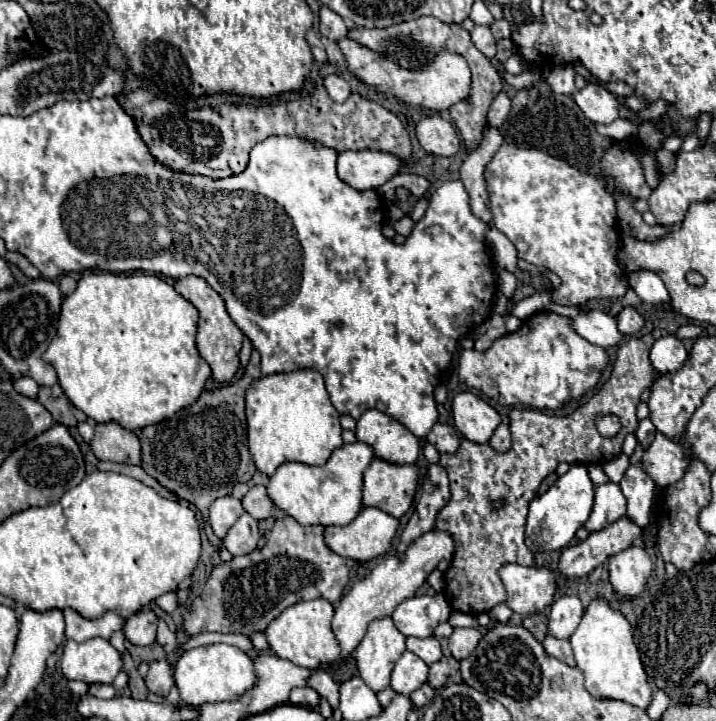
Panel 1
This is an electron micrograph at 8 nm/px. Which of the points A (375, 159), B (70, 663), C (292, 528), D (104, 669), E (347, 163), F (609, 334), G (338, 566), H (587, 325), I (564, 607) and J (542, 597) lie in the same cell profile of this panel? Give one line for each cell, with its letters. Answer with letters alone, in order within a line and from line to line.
A E
B D
C G
F H
I
J

